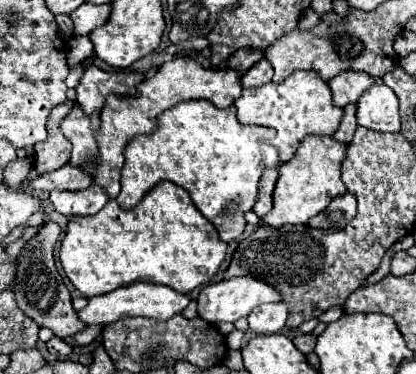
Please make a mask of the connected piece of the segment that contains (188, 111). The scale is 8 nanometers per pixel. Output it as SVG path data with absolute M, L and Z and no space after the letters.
M187 100L159 116L159 126L153 134L137 136L125 148L125 166L121 170L121 192L115 198L123 210L135 208L141 198L159 182L169 180L189 192L197 210L211 220L223 242L233 242L245 230L243 214L253 208L257 198L257 182L265 168L279 166L277 150L271 144L275 130L263 126L243 126L235 116L235 106L225 110L215 108L209 100Z

